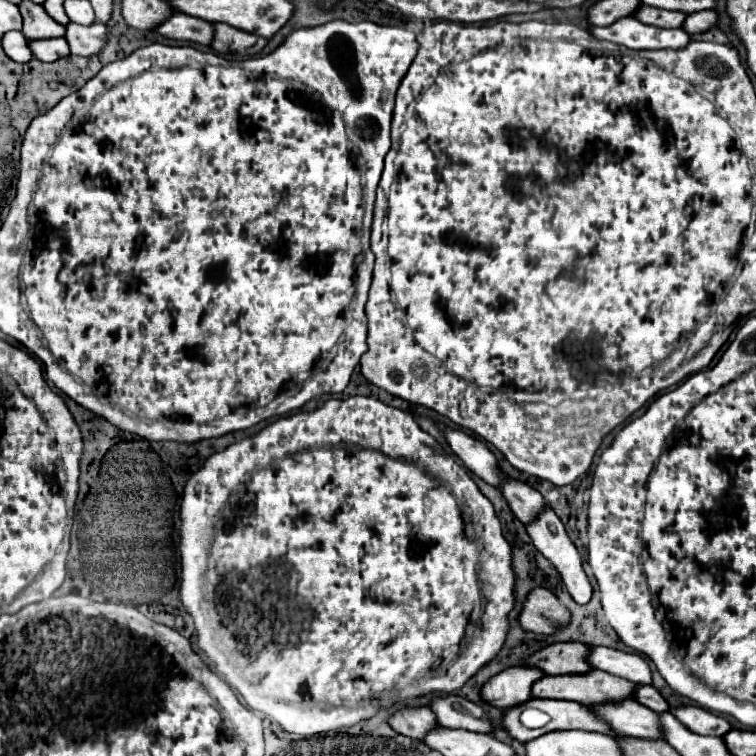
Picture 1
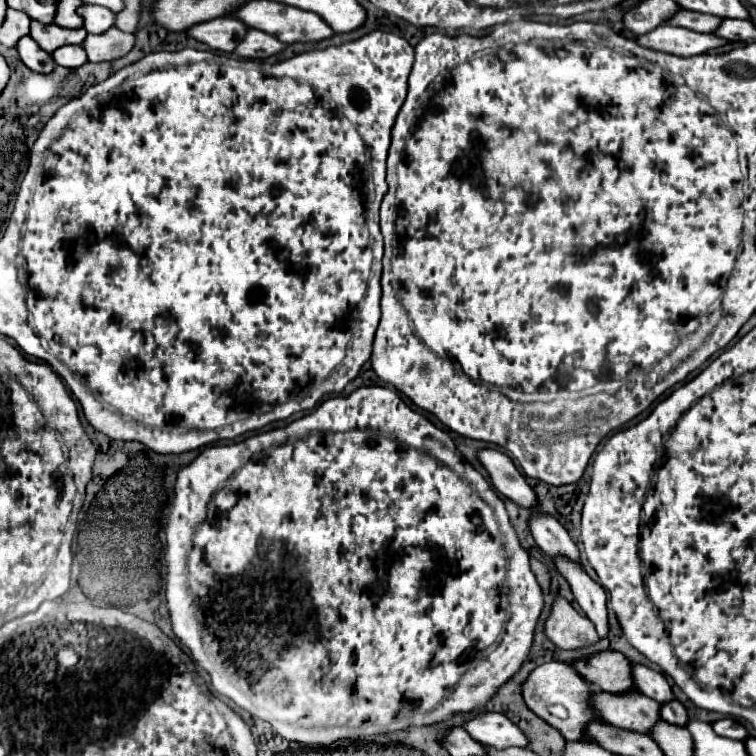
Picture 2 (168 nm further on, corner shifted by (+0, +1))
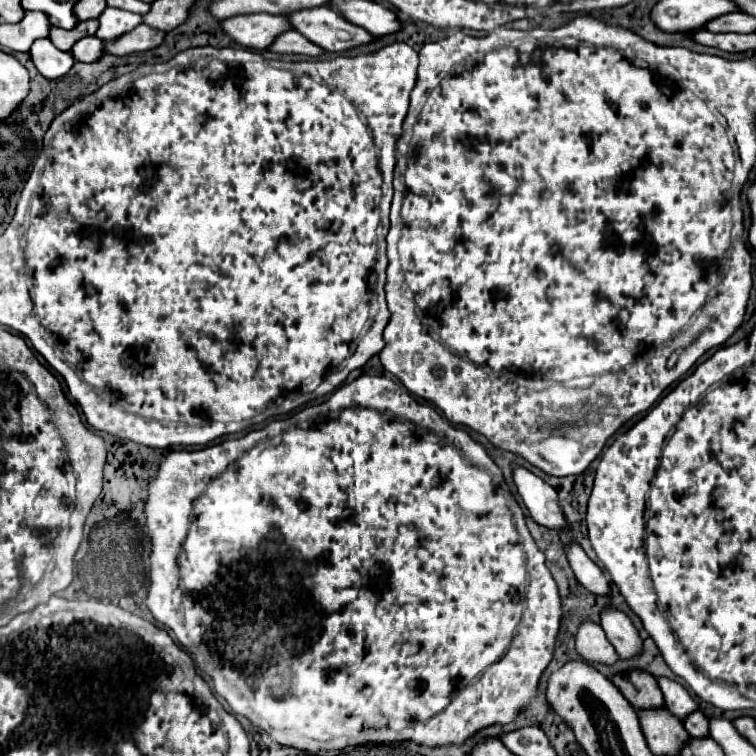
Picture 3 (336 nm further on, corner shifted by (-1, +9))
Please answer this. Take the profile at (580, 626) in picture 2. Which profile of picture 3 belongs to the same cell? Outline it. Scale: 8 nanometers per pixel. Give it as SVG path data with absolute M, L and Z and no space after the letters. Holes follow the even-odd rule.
M583 622L579 626L577 636L575 636L575 644L577 644L577 652L587 662L597 662L597 664L613 666L619 660L615 648L607 640L607 636L605 636L605 632L603 632L603 628L599 624Z

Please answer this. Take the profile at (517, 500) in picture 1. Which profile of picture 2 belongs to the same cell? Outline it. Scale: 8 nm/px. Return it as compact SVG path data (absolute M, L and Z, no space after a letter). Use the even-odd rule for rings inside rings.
M536 508L530 516L530 532L532 532L532 538L536 540L538 548L544 550L548 556L564 554L570 560L578 560L576 544L568 536L566 528L554 516Z

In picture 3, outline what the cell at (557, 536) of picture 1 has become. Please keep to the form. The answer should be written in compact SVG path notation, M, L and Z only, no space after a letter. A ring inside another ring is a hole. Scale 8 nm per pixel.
M613 608L603 610L601 626L605 628L609 642L615 646L617 654L623 660L635 658L643 652L643 640L639 636L639 630L633 626L633 622L629 620L627 614L617 612Z

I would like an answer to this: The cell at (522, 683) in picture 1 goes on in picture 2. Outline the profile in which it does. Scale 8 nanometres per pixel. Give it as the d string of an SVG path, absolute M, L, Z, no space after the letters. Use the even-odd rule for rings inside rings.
M546 662L546 664L534 668L522 684L522 698L524 698L526 706L536 716L546 720L550 726L558 728L566 740L582 740L584 738L582 724L586 724L588 716L596 716L596 712L590 706L586 706L586 696L590 696L590 692L592 692L592 686L578 672L574 672L570 664L564 664L564 662ZM556 704L566 708L566 712L568 712L566 718L558 718L548 710L550 706L556 706Z

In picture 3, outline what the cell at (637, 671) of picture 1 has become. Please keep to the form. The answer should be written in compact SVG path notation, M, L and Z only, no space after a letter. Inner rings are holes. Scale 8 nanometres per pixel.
M657 678L657 682L665 696L665 708L669 712L673 712L673 716L679 718L681 722L699 708L697 702L689 696L689 692L679 682L673 682L669 678Z

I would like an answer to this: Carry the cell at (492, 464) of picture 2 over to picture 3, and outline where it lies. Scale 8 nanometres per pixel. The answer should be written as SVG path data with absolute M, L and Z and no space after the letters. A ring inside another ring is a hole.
M521 466L515 468L513 474L515 474L517 490L519 490L531 518L545 528L567 530L569 524L563 516L563 508L559 504L557 490Z

